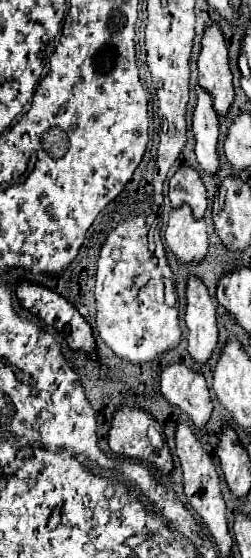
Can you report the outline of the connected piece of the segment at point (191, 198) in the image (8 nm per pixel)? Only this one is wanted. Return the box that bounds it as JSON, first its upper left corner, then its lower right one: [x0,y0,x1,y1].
[169,164,207,218]

